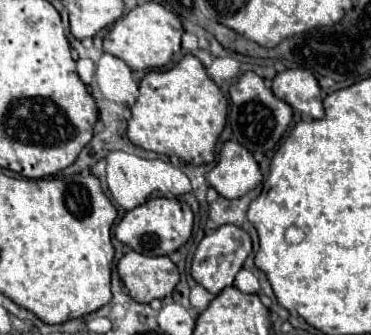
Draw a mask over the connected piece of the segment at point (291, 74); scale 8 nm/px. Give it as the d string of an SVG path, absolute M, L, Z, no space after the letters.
M293 68L279 72L273 78L273 94L285 100L291 108L311 116L323 118L323 98L317 78L305 68Z

